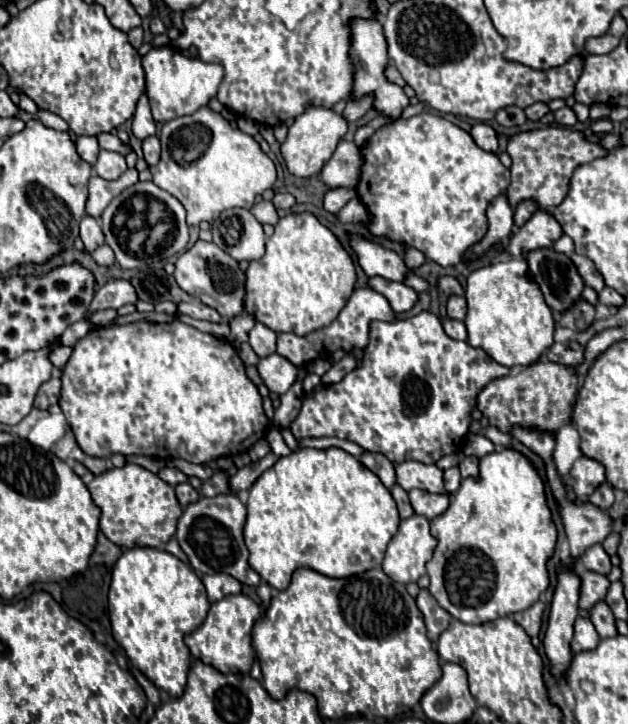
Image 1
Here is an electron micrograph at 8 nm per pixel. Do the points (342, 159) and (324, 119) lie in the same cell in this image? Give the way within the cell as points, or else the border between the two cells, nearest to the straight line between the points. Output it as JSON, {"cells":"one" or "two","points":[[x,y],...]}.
{"cells":"two","points":[[319,175],[322,167],[334,154],[338,143],[344,138]]}

